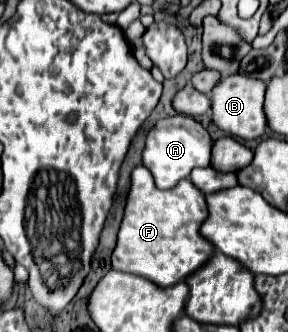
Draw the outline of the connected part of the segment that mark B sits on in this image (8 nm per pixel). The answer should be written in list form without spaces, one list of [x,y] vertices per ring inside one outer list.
[[[244,75],[226,77],[220,85],[216,85],[210,93],[210,109],[212,109],[212,123],[222,129],[226,135],[240,137],[240,139],[258,139],[266,133],[268,125],[264,119],[264,91],[266,83],[258,79],[250,79]]]

